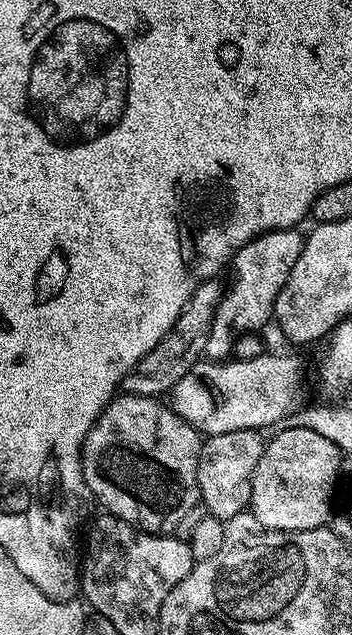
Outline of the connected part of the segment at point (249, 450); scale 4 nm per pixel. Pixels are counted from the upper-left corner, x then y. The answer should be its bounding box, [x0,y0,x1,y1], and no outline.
[198,430,265,521]

